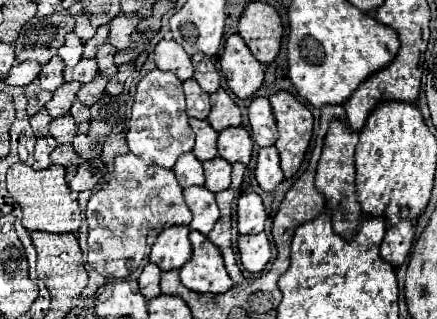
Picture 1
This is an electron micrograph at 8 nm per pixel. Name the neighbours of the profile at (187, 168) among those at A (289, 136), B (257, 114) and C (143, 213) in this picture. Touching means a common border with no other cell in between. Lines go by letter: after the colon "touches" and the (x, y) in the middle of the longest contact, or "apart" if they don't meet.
A: apart
B: apart
C: touches (177, 179)

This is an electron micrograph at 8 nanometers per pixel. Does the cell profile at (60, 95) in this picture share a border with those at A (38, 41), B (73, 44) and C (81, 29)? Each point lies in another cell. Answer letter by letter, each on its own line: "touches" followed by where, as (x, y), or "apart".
A: apart
B: apart
C: apart

